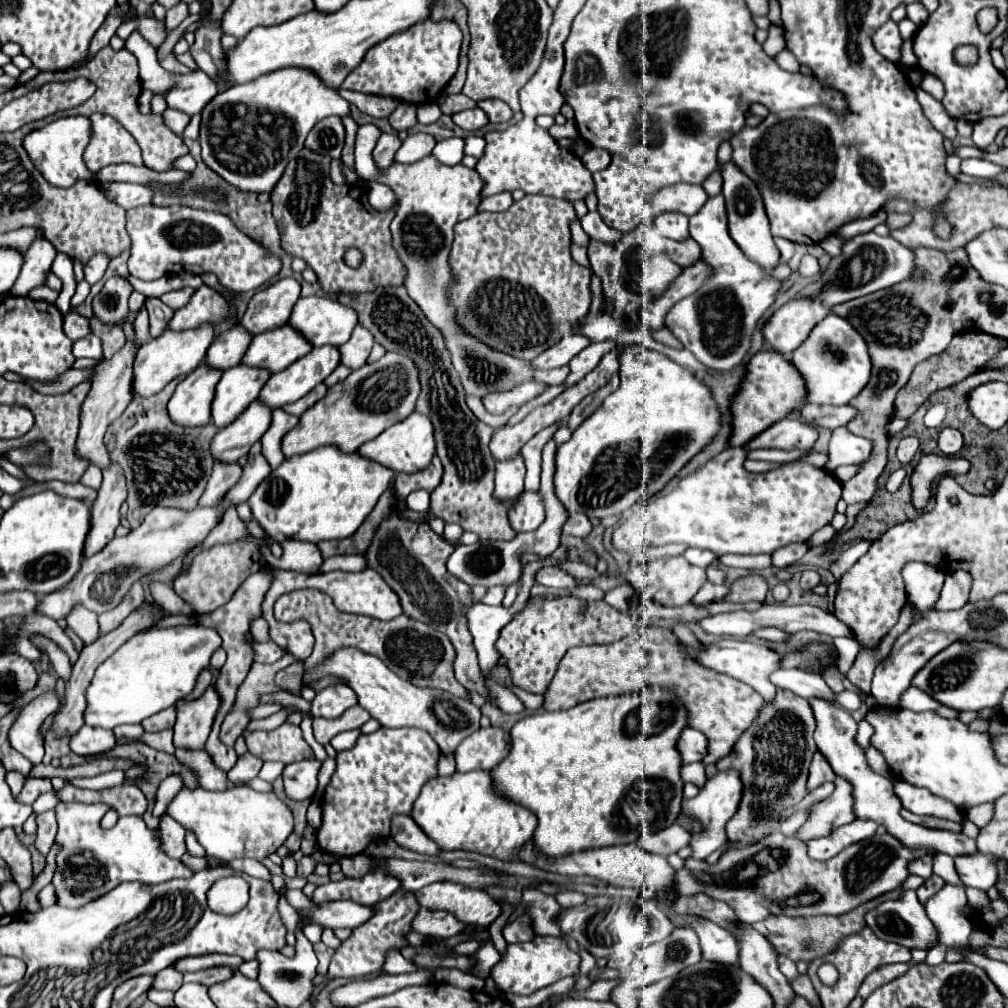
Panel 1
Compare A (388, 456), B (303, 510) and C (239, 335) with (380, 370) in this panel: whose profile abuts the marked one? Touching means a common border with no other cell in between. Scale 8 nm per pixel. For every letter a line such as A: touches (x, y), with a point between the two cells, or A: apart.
A: touches (384, 430)
B: touches (321, 447)
C: apart

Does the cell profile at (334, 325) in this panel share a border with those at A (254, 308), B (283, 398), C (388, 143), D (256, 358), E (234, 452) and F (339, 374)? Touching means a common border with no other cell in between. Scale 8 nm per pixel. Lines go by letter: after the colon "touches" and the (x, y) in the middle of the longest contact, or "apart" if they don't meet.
A: touches (292, 308)
B: touches (325, 344)
C: apart
D: touches (300, 333)
E: apart
F: apart

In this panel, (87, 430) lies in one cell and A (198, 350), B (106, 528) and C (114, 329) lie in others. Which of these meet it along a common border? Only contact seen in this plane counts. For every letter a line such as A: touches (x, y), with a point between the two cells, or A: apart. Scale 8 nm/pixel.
A: touches (132, 371)
B: touches (102, 475)
C: touches (124, 342)

